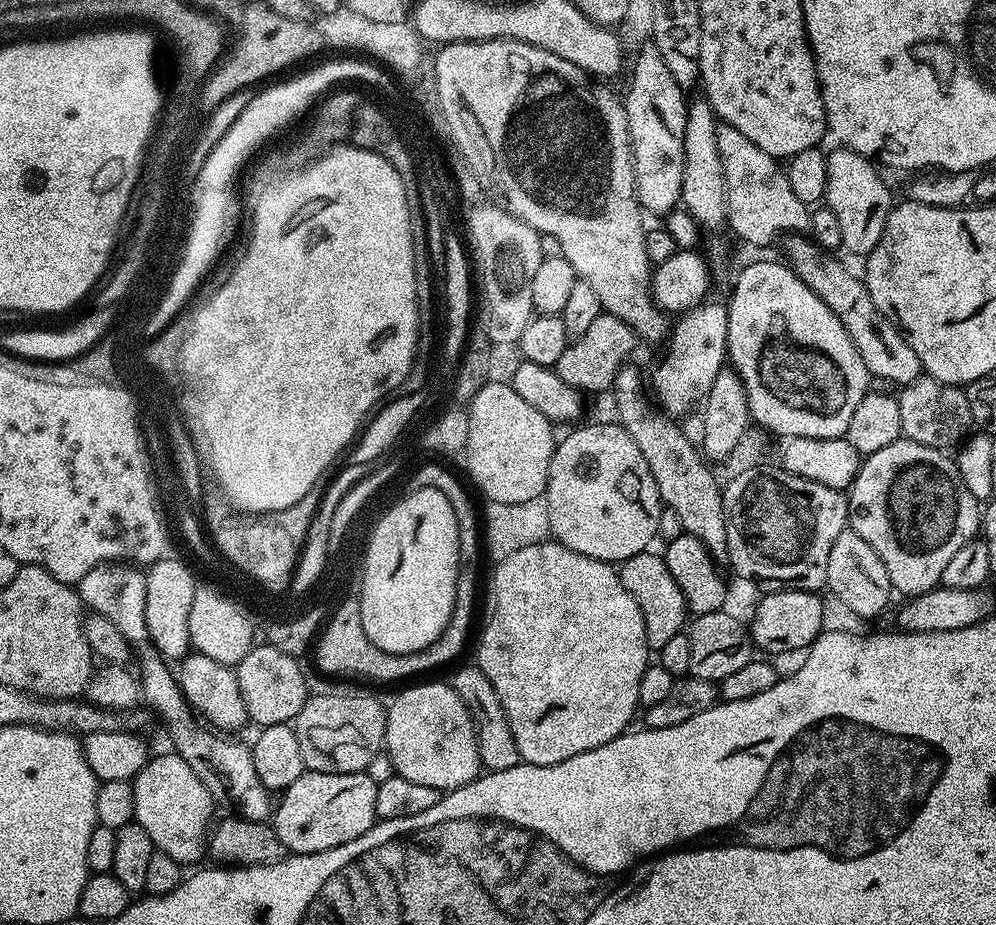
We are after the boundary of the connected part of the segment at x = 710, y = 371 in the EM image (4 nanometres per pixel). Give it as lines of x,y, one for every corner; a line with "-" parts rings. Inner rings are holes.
705,299
703,304
692,308
671,325
667,337
668,349
660,365
650,372
650,392
665,416
680,418
692,407
699,405
707,396
718,370
725,367
728,355
728,306
727,303

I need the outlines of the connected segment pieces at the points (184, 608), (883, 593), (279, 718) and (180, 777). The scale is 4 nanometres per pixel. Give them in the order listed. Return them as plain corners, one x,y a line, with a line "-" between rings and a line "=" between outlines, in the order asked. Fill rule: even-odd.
157,560
146,572
146,630
151,647
168,662
179,662
192,648
190,605
198,587
196,576
180,560
=
845,530
834,538
834,546
830,546
830,562
826,562
826,578
827,591
832,591
837,602
856,616
880,616
894,597
890,574
886,574
882,558
874,554
874,546
870,546
866,538
851,530
=
272,644
258,645
252,647
242,658
242,662
237,664
234,671
238,678
238,690
242,690
242,702
246,702
246,714
249,721
260,728
266,726
278,726
279,724
292,724
296,715
302,710
302,706
309,700
308,680
304,677
304,672
300,669
301,661
295,656
283,653
=
168,750
165,756
153,755
149,758
146,766
142,766
140,773
131,781
134,790
135,823
140,824
142,830
146,830
146,834
150,834
153,849
170,854
170,858
174,858
182,866
189,866
188,864
194,863
195,860
205,859
210,829
214,824
214,801
202,778
198,778
198,774
190,770
188,763
176,755
175,751

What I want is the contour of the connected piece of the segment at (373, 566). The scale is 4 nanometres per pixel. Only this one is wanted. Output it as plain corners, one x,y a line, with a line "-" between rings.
436,492
412,494
410,498
400,504
400,508
390,510
386,514
384,524
380,524
376,532
372,535
370,542
370,551
368,552
369,563
369,581
366,586
364,605
366,605
366,638
378,646
378,650
386,650
390,654
410,654
411,652
420,652
423,648
428,648
430,642
446,630
446,622
450,622
452,611
456,605
456,579
460,573
460,543
458,542
458,529
450,522
450,510
442,502
442,498

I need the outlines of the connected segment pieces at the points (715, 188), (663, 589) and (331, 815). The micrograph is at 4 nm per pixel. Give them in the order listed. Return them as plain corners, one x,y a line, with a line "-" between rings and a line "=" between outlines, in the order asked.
707,99
691,101
686,114
686,134
684,135
684,169
682,170
682,208
693,216
697,229
705,228
716,232
725,227
728,219
726,210
726,178
722,174
722,158
718,158
718,138
716,125
718,117
=
645,550
634,554
619,565
618,571
622,586
638,602
638,610
642,610
642,622
646,626
646,642
649,649
659,650
674,638
674,634
685,631
690,620
688,603
682,598
682,590
678,590
678,582
674,582
670,570
666,570
666,562
659,551
=
305,770
294,786
284,789
279,797
276,817
270,820
278,838
292,854
311,854
354,842
377,823
374,794
377,784
367,771
330,774

